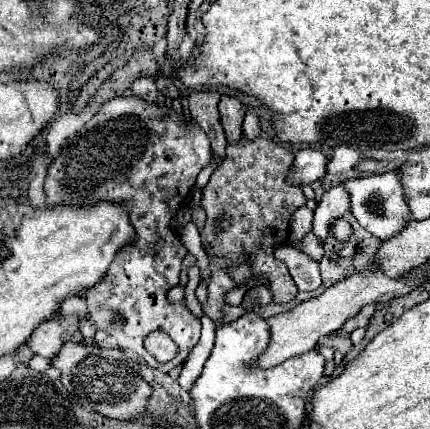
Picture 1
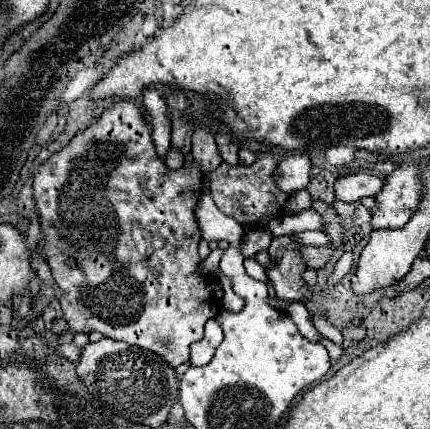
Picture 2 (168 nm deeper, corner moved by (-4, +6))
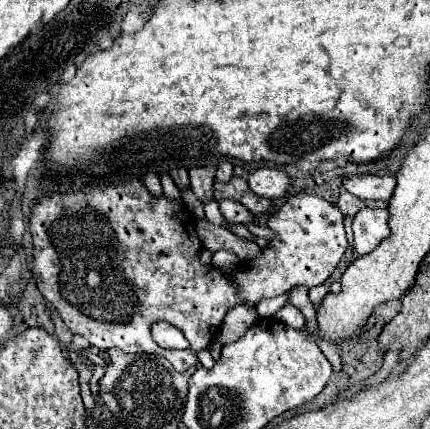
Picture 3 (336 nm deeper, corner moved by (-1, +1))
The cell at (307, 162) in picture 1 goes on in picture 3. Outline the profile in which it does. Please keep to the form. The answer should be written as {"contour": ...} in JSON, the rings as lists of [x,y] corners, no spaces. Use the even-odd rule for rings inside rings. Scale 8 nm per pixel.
{"contour":[[[263,167],[263,169],[253,171],[249,175],[247,183],[255,191],[255,195],[267,197],[267,199],[279,199],[279,197],[285,197],[287,187],[289,187],[291,181],[289,181],[285,171]]]}

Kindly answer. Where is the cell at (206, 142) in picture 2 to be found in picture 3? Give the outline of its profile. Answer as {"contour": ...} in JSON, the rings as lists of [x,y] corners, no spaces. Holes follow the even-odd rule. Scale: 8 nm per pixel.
{"contour":[[[193,167],[189,171],[191,189],[201,203],[213,199],[213,181],[215,181],[215,167]]]}

